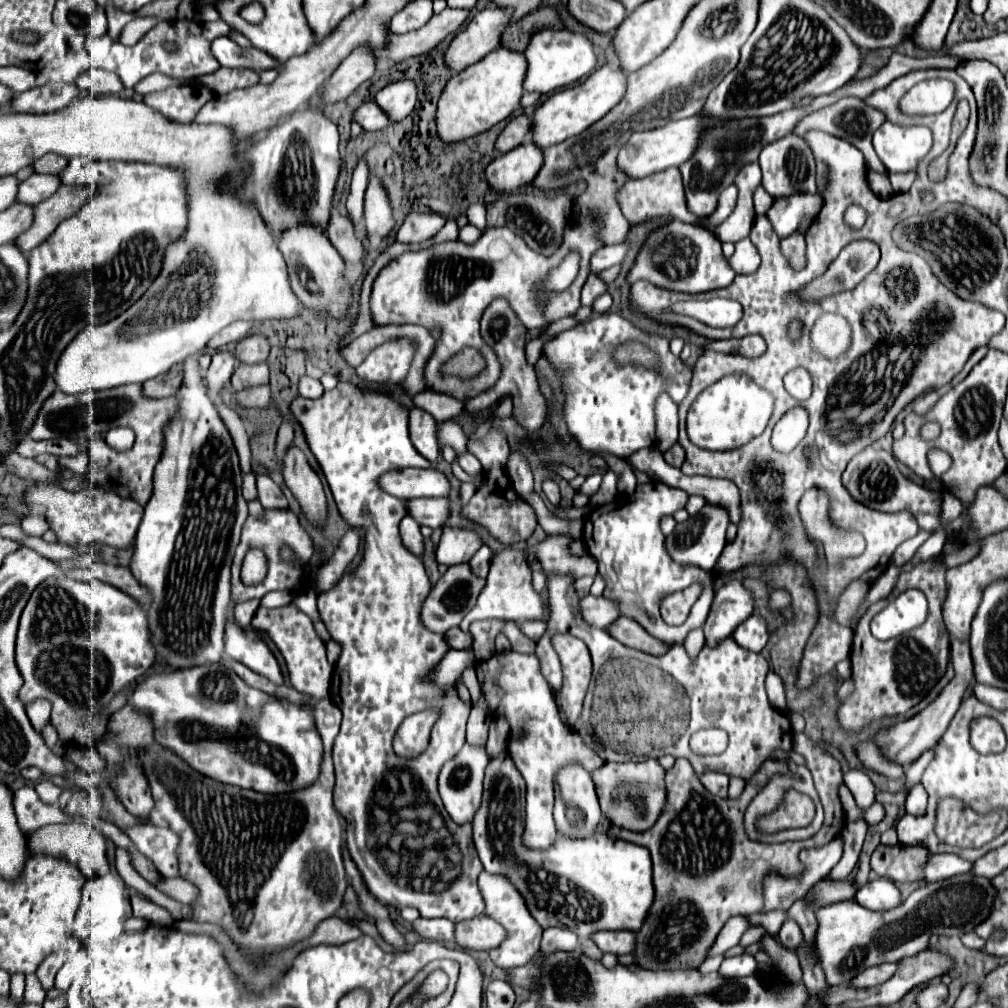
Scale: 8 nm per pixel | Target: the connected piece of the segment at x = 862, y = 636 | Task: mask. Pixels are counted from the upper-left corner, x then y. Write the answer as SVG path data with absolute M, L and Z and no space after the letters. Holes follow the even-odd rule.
M932 558L924 564L918 564L912 572L900 576L894 592L888 598L872 604L868 608L868 612L862 616L862 620L854 632L852 654L850 654L852 678L854 678L856 690L846 702L840 704L840 712L838 712L838 720L848 736L858 734L858 730L862 726L866 726L868 722L878 720L882 716L904 714L908 708L918 704L930 692L930 688L944 676L948 660L950 660L950 636L942 622L942 610L938 608L938 604L942 604L942 600L944 600L944 574L946 574L946 570L936 564L936 558ZM910 588L924 592L924 596L928 600L926 622L922 626L914 628L912 636L900 636L900 638L892 638L888 642L876 640L870 632L872 618L876 616L876 612L880 612L884 606L888 606L888 602L896 594L910 590Z

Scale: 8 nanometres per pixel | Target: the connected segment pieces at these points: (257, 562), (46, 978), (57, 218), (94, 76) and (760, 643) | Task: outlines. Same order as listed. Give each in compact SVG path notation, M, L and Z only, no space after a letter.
M252 548L244 558L240 580L244 584L260 584L264 578L266 578L266 558L262 552Z
M56 950L50 956L46 956L42 960L42 964L38 966L36 976L38 976L38 980L40 980L40 984L42 984L44 990L50 990L54 986L54 976L62 968L64 960L66 960L66 950Z
M60 186L48 200L36 204L32 226L16 238L16 246L24 252L24 256L28 256L30 250L38 244L42 244L64 218L80 210L80 204L84 204L84 200L88 200L90 194L92 188Z
M96 68L80 74L76 84L80 90L88 92L90 96L108 96L108 94L118 94L124 90L122 80L114 72L96 70Z
M750 616L744 624L736 628L732 638L750 652L760 652L768 642L768 628L760 616Z

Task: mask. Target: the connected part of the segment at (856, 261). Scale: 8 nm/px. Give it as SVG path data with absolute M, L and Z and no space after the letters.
M857 240L844 247L824 276L818 276L810 284L798 290L798 298L806 300L822 300L826 296L834 296L844 290L852 290L868 272L876 268L880 260L880 250L869 240Z

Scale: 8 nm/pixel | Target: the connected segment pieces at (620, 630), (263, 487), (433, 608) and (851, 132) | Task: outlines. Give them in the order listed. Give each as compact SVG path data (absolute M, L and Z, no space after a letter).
M618 618L606 630L624 646L652 656L662 656L668 650L668 644L660 644L660 640L652 640L652 636L648 636L648 632L640 628L640 624L634 624L632 618Z
M258 474L256 480L258 480L258 498L266 510L280 510L280 508L288 510L286 496L282 494L282 490L274 484L274 480L270 476Z
M468 564L450 566L446 570L446 574L442 574L440 580L432 586L432 590L428 592L428 596L422 602L422 608L420 608L420 622L422 622L422 626L428 628L430 632L438 632L438 634L444 634L446 630L458 626L462 622L462 618L476 604L476 598L478 598L482 586L484 586L484 580L474 576L470 572Z
M842 98L842 100L838 100L832 106L826 106L822 110L816 110L816 112L808 114L806 118L810 122L808 124L808 130L822 130L822 132L832 134L836 138L848 140L852 146L856 146L864 154L864 164L866 164L868 170L886 172L884 166L882 166L882 162L880 162L880 158L874 152L874 146L872 146L872 134L880 128L880 124L884 122L884 116L878 110L868 108L862 98Z

